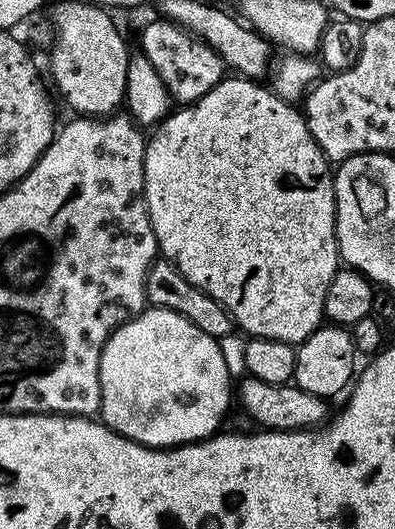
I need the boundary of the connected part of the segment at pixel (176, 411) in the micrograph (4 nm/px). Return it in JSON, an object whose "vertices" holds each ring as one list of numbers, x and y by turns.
{"vertices":[[150,306,128,322,121,324,108,338,108,342,100,354,100,394,102,395,100,419,112,431,119,432,121,436,127,436,128,439,149,448,177,448,179,444,195,444,197,440,207,440,223,427,223,425,221,426,222,419,225,418,226,411,230,408,230,400,232,404,232,377,224,362,224,354,220,354,218,341,213,340,208,334,204,334,204,330,200,330,200,326,192,326,192,322,188,322,188,318,184,318,172,310]]}

